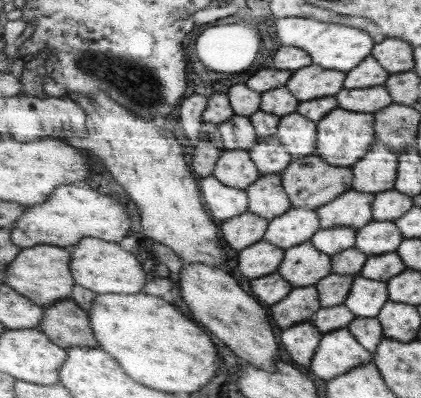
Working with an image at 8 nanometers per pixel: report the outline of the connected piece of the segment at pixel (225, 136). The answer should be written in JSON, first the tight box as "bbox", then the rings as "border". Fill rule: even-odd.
{"bbox":[218,114,257,151],"border":[[[234,114],[218,126],[225,151],[250,150],[257,143],[257,136],[248,116]]]}

